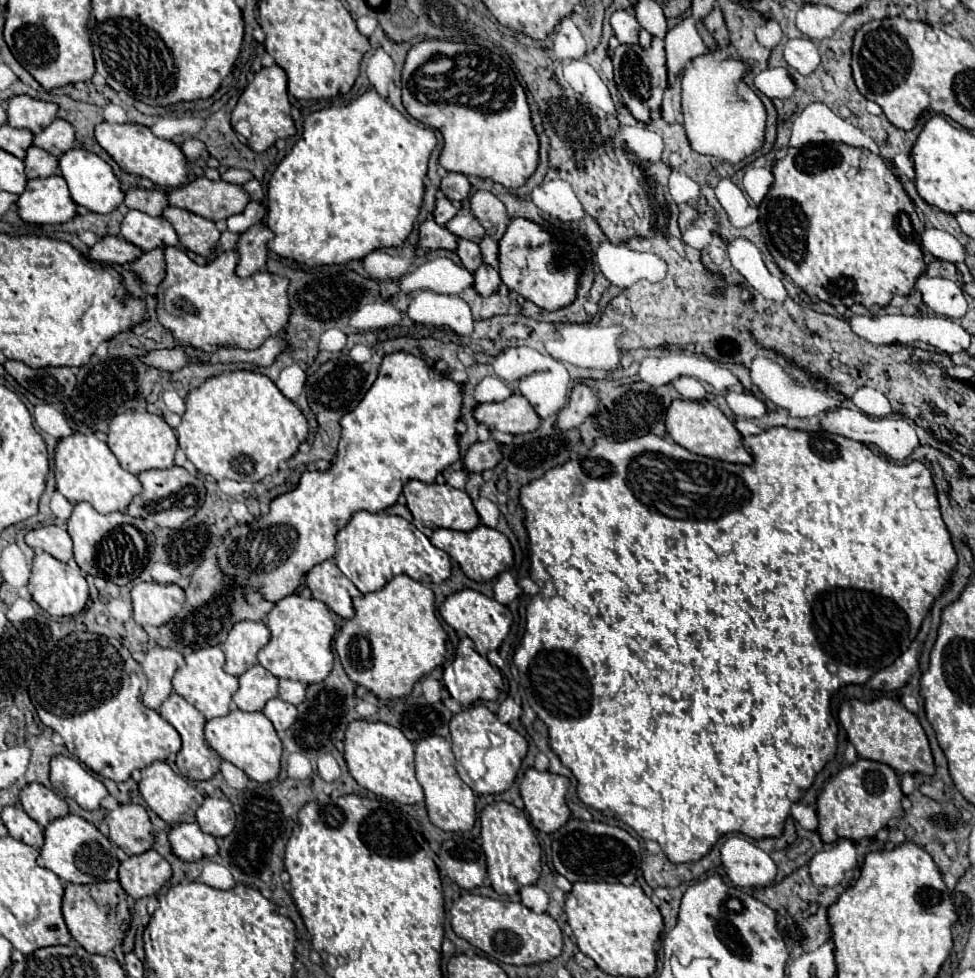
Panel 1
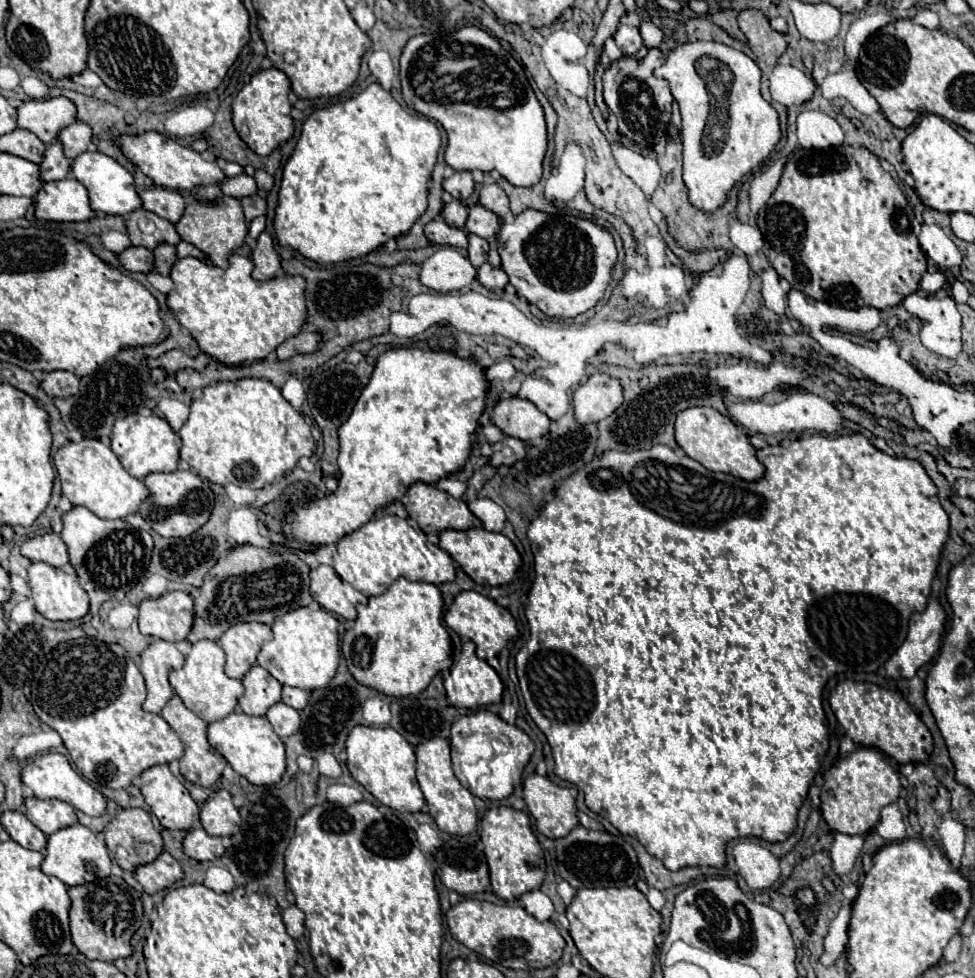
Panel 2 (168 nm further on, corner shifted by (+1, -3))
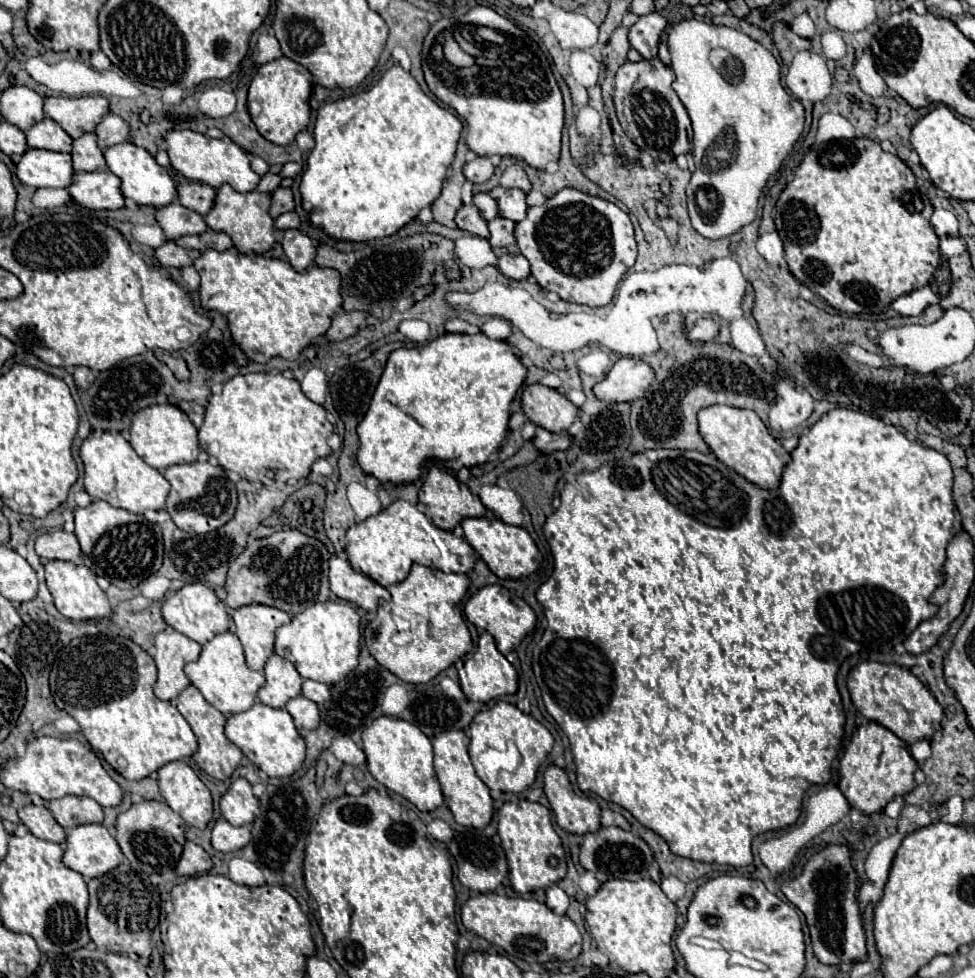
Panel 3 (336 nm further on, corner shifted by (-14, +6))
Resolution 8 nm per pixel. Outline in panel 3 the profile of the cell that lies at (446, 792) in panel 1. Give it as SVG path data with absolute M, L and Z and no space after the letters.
M449 730L441 734L433 742L435 772L441 784L445 802L455 816L455 822L461 826L469 826L469 828L485 828L493 818L493 800L489 796L489 788L479 780L479 776L473 770L471 758L467 754L467 746L469 746L469 738L461 730Z

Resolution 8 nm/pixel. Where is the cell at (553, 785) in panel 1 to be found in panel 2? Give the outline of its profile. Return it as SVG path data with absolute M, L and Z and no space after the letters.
M538 773L524 781L524 801L534 817L538 833L558 839L568 835L576 825L576 789L558 787Z

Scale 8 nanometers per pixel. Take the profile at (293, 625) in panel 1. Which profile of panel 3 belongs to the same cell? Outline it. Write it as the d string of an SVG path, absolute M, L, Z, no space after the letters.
M343 600L313 604L275 632L275 652L293 662L303 678L333 686L347 678L359 664L361 616L349 602Z

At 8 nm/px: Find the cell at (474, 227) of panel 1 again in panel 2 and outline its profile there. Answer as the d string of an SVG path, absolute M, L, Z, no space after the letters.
M474 205L470 207L470 213L468 213L468 221L466 225L462 227L466 233L474 233L482 239L492 239L498 231L498 219L492 211L484 209L482 205Z

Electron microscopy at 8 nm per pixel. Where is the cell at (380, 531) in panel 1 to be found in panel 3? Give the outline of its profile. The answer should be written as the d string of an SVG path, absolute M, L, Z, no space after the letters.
M395 500L379 514L351 526L347 530L345 552L353 570L367 574L385 588L403 582L415 562L457 574L467 574L475 564L475 550L463 538L437 528L417 506L405 500Z

